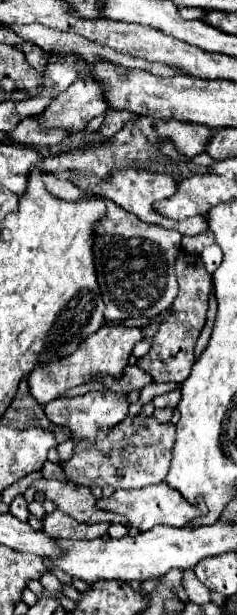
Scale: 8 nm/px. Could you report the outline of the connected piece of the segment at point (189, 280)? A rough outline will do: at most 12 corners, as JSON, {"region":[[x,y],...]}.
{"region":[[179,252],[179,296],[137,366],[181,384],[195,364],[213,280]]}

